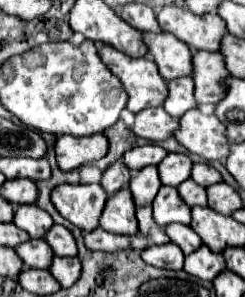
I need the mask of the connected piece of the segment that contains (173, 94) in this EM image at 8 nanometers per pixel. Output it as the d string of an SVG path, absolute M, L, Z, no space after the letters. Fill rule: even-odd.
M178 78L174 82L168 82L170 86L170 98L166 98L164 108L172 118L182 118L188 110L198 108L194 100L194 80L192 78Z

